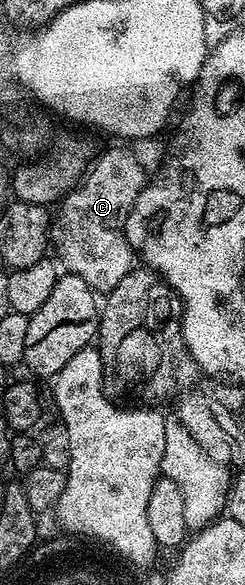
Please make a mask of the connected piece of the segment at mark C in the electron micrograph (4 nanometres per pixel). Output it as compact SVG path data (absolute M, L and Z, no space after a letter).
M108 149L96 162L93 160L91 162L90 168L81 176L78 184L59 202L58 208L60 208L60 230L55 230L54 233L54 253L56 249L55 256L58 258L59 264L63 266L65 270L74 275L78 275L82 279L86 279L86 283L99 294L107 295L114 287L118 286L121 282L122 277L130 272L134 268L134 261L132 261L132 249L128 244L130 244L130 238L125 233L125 229L128 223L128 216L130 211L134 207L134 203L138 199L140 192L144 190L146 184L146 176L144 177L144 169L140 166L140 161L131 153L128 149Z

